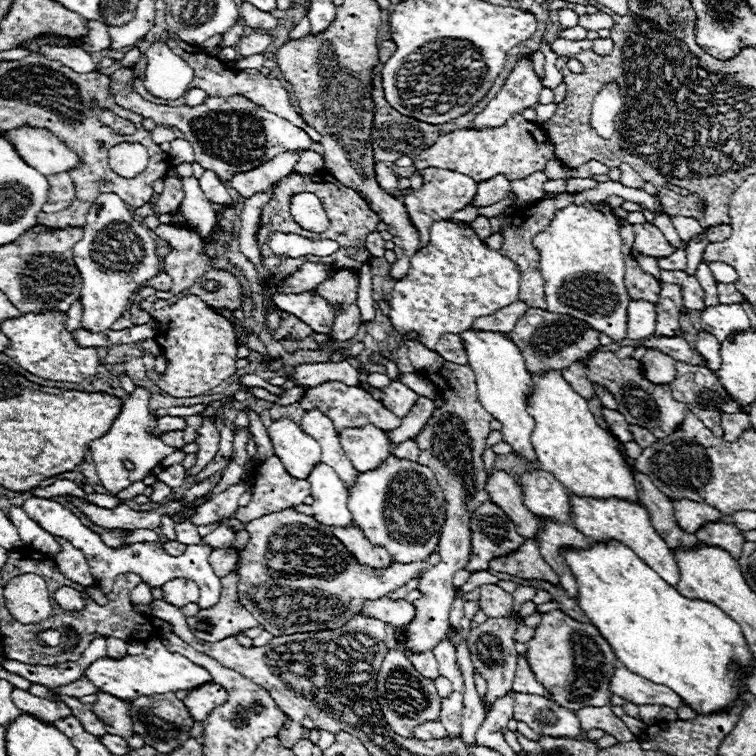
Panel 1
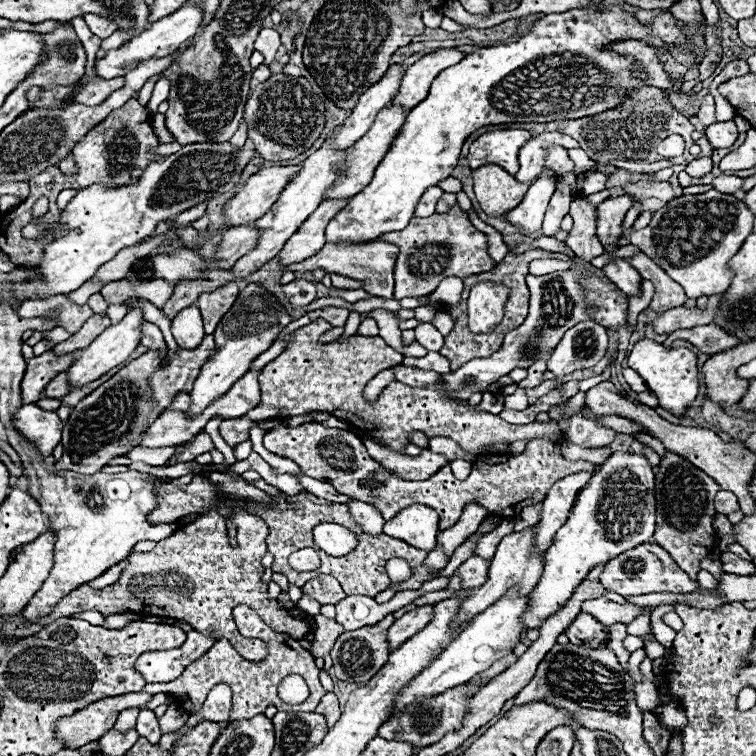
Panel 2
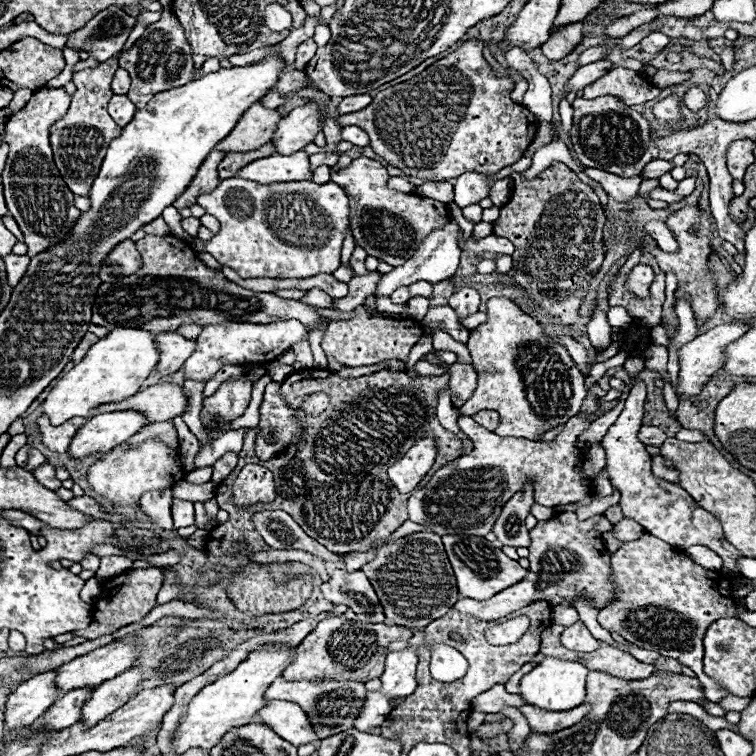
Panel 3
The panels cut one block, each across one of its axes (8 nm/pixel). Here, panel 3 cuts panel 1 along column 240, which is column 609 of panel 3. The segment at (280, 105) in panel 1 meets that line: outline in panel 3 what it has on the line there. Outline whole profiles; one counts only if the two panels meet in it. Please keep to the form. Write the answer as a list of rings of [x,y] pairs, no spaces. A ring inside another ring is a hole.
[[[614,68],[600,76],[600,80],[594,80],[584,88],[584,98],[600,98],[600,96],[616,96],[626,106],[644,104],[648,100],[654,100],[660,94],[652,82],[642,76],[640,72],[626,70],[626,68]]]

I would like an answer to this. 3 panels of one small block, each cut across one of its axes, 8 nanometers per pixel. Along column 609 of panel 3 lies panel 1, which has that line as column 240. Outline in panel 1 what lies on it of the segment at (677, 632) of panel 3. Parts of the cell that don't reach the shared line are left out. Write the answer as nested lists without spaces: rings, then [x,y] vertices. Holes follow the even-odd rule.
[[[236,570],[222,578],[222,594],[216,606],[200,610],[196,616],[186,620],[192,634],[200,640],[224,640],[240,630],[260,626],[256,618],[244,610],[238,602],[238,574]]]

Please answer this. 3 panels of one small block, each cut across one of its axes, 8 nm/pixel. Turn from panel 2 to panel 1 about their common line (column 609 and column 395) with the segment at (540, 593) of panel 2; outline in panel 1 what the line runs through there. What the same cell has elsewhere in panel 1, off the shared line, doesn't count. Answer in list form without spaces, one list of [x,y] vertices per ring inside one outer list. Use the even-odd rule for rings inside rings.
[[[390,456],[380,468],[358,474],[356,486],[350,488],[348,508],[354,524],[364,530],[364,536],[368,536],[372,544],[386,548],[394,562],[424,562],[436,552],[444,526],[446,502],[430,468]]]

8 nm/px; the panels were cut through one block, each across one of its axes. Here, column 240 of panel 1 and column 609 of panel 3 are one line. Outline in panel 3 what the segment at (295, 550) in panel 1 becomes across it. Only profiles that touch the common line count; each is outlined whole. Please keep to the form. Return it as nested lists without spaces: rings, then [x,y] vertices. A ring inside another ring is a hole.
[[[562,512],[546,522],[538,522],[530,530],[532,544],[528,546],[530,550],[528,576],[516,582],[514,586],[504,588],[490,600],[478,602],[472,598],[460,598],[454,608],[462,614],[472,614],[478,620],[490,622],[514,610],[520,610],[536,600],[546,600],[550,606],[556,606],[560,602],[568,602],[570,606],[574,606],[574,598],[590,596],[598,610],[612,604],[616,600],[616,584],[612,584],[610,566],[612,552],[608,552],[602,534],[596,530],[600,518],[602,516],[598,514],[588,520],[578,520],[574,512]]]

